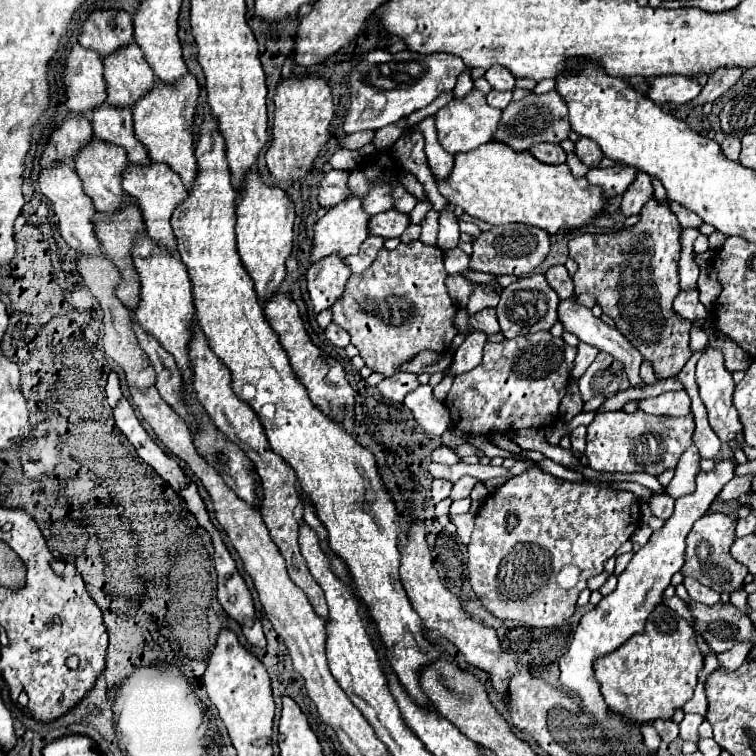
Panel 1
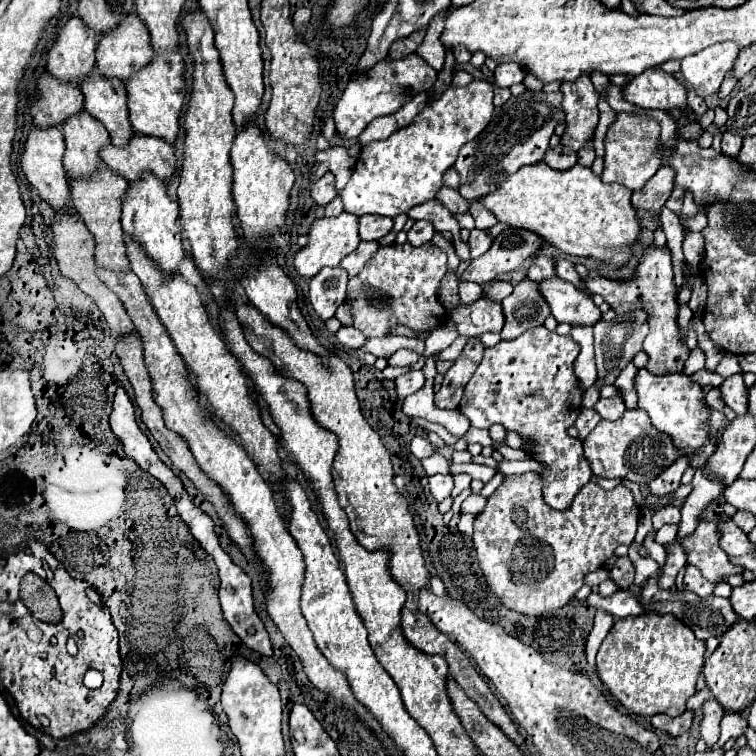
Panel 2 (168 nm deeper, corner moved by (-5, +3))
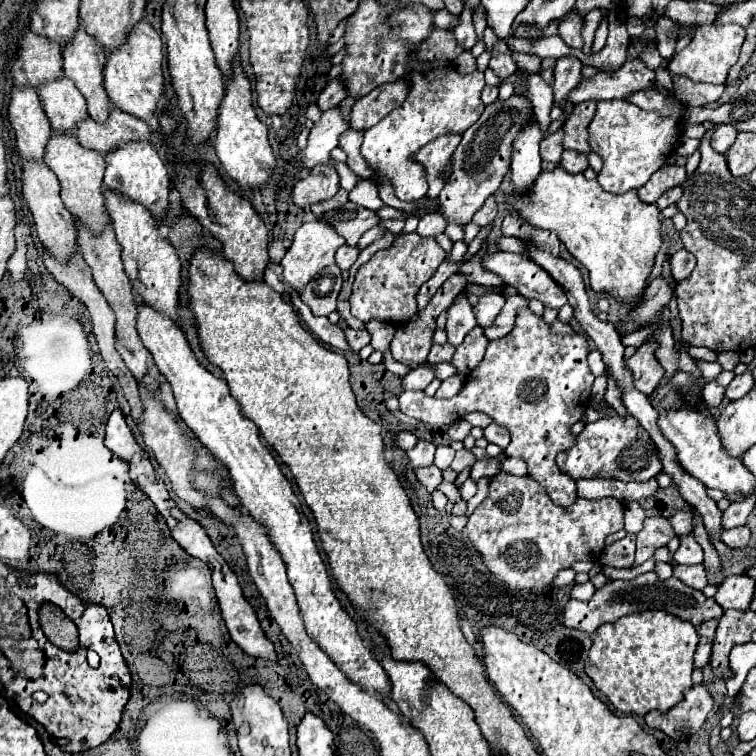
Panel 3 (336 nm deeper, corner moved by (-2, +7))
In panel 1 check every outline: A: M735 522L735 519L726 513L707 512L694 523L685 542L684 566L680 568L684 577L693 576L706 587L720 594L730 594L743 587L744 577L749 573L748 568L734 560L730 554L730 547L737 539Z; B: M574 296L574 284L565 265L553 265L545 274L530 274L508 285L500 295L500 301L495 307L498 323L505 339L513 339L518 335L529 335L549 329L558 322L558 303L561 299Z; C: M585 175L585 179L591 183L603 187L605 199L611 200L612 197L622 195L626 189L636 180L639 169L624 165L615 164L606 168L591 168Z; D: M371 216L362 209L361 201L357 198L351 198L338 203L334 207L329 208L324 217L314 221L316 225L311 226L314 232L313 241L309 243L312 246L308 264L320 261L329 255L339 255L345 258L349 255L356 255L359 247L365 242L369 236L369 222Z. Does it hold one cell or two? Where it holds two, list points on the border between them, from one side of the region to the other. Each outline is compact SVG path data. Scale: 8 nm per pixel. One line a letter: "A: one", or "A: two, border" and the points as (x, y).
A: one
B: two, border (545, 274), (545, 280), (560, 300)
C: one
D: one

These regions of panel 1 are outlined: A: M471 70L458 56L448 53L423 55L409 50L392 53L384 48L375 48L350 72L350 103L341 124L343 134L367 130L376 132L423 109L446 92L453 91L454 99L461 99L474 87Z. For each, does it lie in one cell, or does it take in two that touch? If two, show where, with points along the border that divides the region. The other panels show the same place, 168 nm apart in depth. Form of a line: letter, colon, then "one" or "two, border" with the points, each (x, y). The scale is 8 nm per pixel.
A: two, border (465, 66), (457, 76), (452, 90)

